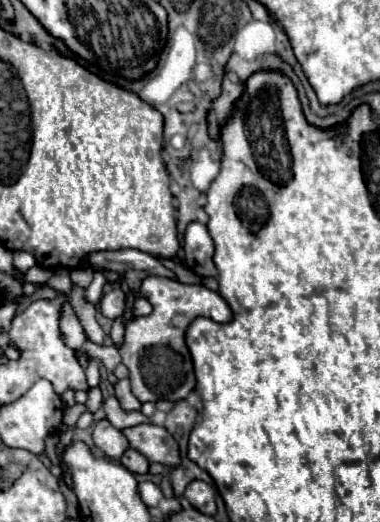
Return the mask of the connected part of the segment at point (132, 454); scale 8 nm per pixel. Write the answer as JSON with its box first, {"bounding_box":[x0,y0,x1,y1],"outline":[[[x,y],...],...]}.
{"bounding_box":[121,449,149,473],"outline":[[[127,449],[121,457],[121,463],[133,473],[147,473],[147,469],[149,469],[149,461],[135,449]]]}

